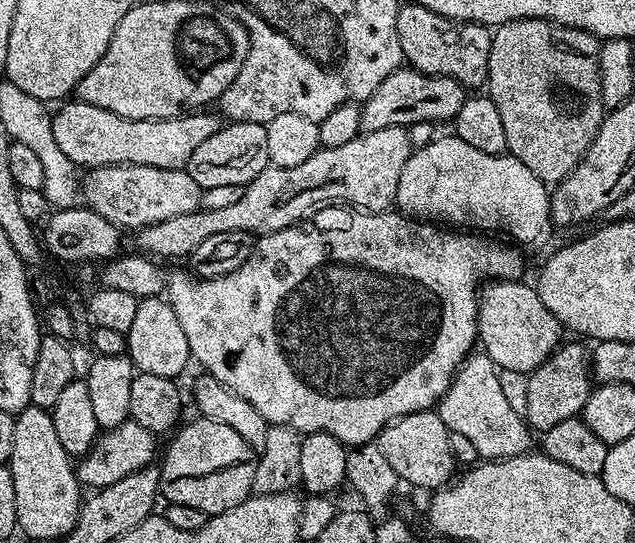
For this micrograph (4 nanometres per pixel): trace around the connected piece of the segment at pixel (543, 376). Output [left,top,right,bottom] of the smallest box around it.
[521,343,593,434]

